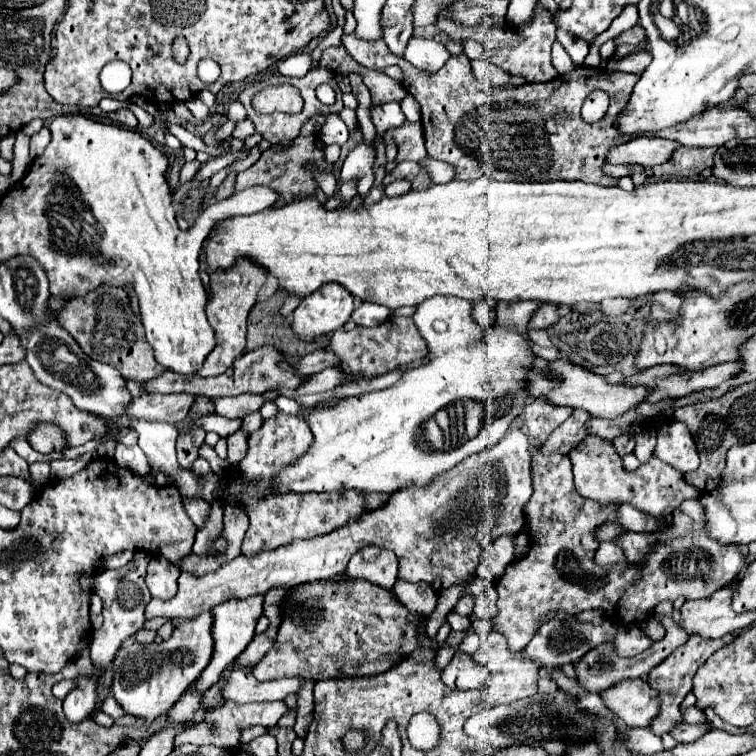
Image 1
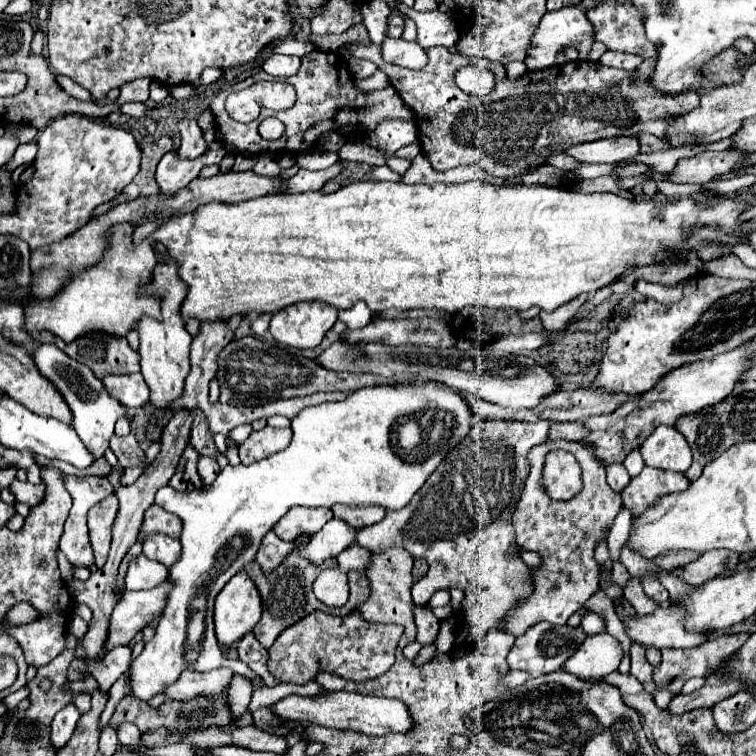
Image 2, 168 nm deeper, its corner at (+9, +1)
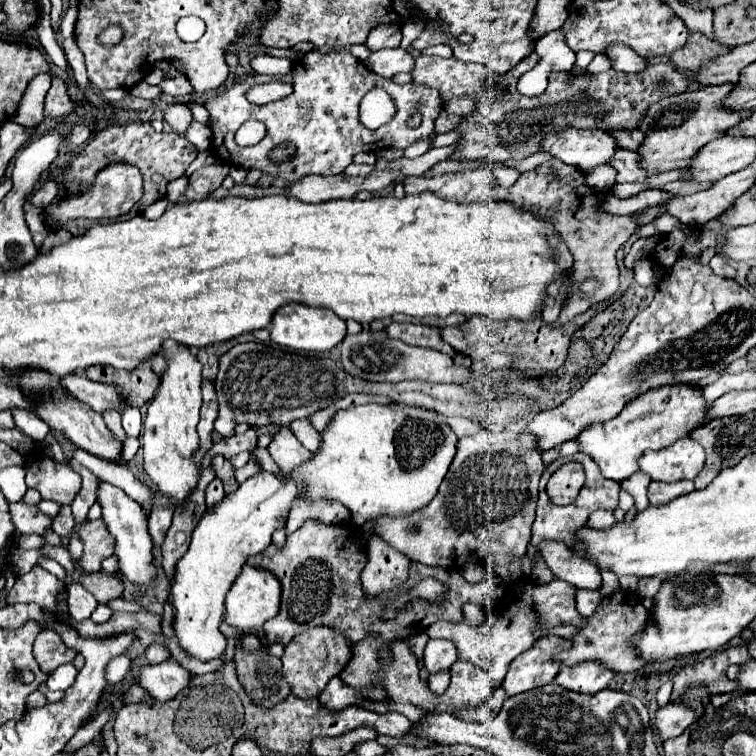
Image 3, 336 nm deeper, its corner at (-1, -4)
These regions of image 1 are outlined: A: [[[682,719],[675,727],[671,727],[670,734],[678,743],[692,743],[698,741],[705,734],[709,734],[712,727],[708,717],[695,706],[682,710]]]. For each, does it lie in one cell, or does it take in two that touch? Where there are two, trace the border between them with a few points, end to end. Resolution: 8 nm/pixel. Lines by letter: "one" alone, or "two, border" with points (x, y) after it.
A: two, border (683, 721), (704, 722), (710, 725)

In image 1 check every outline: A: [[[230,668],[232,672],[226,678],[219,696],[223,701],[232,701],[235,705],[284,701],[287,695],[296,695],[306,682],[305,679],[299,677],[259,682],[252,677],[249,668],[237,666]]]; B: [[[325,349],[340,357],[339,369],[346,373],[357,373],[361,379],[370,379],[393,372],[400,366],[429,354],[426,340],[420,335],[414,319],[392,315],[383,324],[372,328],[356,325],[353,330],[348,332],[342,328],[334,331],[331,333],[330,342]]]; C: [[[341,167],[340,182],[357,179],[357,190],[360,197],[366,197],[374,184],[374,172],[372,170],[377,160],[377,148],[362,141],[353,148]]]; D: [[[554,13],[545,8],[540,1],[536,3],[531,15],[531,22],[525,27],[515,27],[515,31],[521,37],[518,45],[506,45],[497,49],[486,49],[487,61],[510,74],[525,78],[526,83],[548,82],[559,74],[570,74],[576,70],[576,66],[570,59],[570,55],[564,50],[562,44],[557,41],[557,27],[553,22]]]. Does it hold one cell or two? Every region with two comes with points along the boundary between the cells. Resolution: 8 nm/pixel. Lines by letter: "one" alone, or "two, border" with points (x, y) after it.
A: one
B: one
C: one
D: two, border (556, 39), (551, 44), (549, 59), (559, 73)

